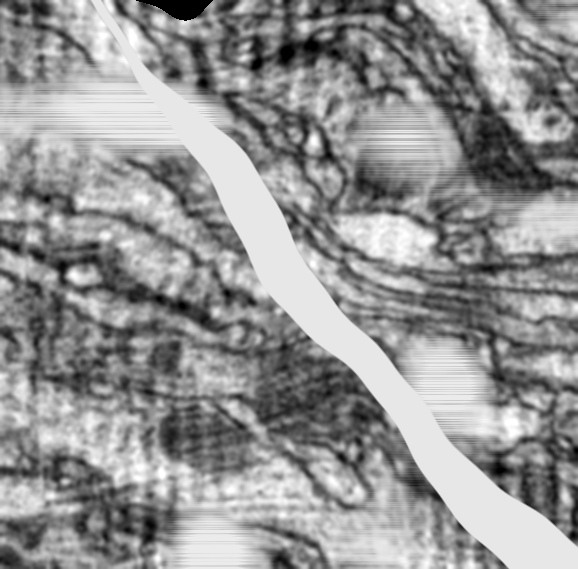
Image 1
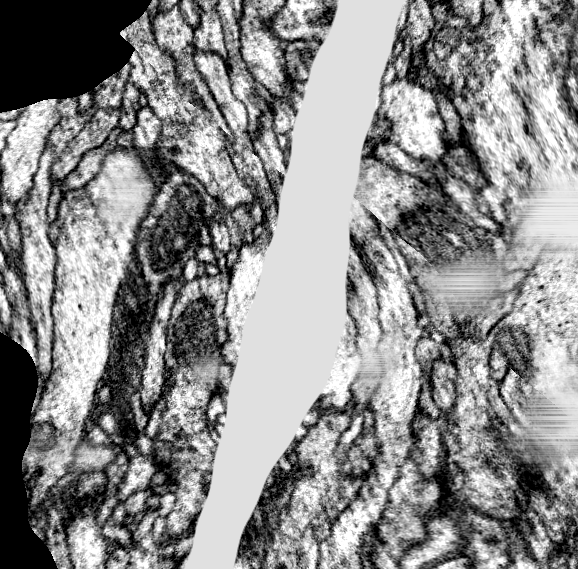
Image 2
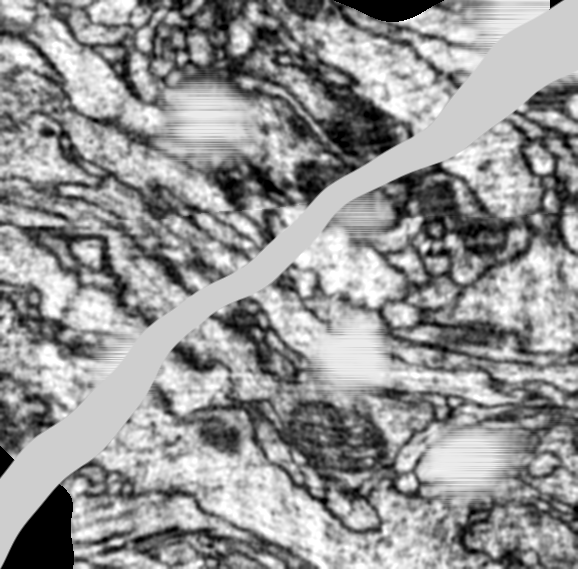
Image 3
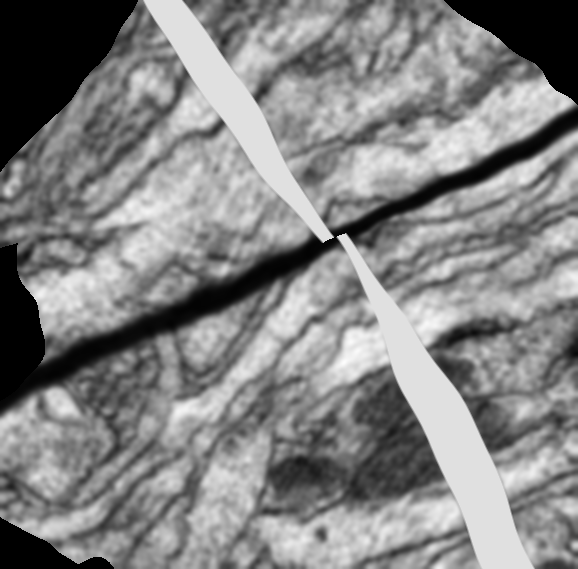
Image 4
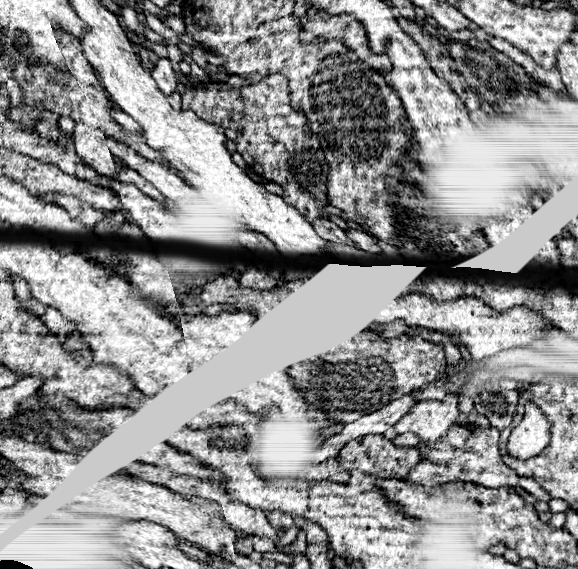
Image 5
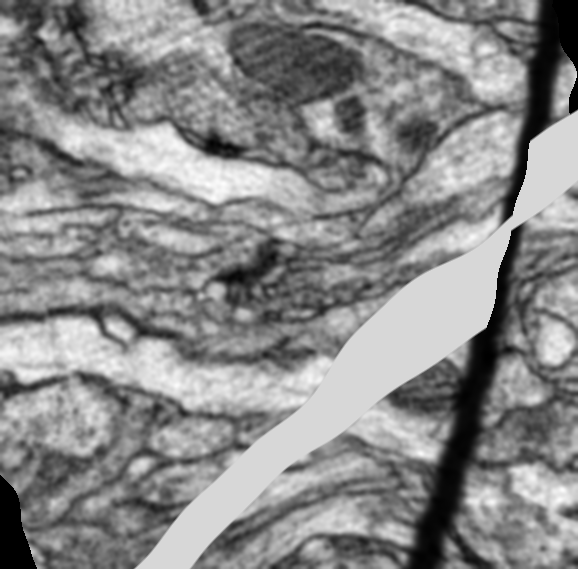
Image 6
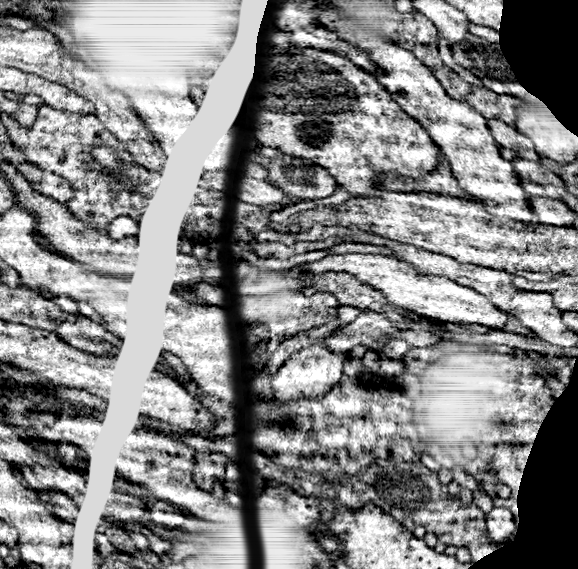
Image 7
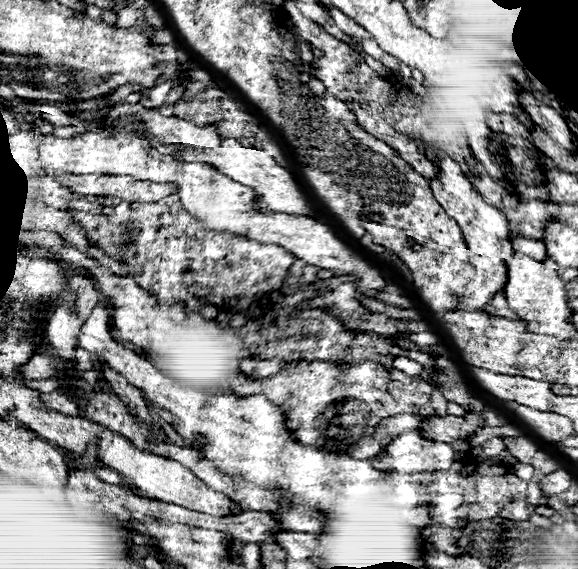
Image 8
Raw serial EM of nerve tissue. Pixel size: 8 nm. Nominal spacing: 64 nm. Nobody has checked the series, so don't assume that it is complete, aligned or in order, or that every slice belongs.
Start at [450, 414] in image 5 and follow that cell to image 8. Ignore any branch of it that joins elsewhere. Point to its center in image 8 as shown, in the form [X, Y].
[411, 454]

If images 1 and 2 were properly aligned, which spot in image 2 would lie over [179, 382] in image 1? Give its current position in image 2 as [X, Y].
[504, 433]

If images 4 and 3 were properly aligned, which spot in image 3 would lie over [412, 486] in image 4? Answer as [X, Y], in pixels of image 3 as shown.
[378, 109]

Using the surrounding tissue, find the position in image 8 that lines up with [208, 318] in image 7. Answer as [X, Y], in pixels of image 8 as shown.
[217, 405]

